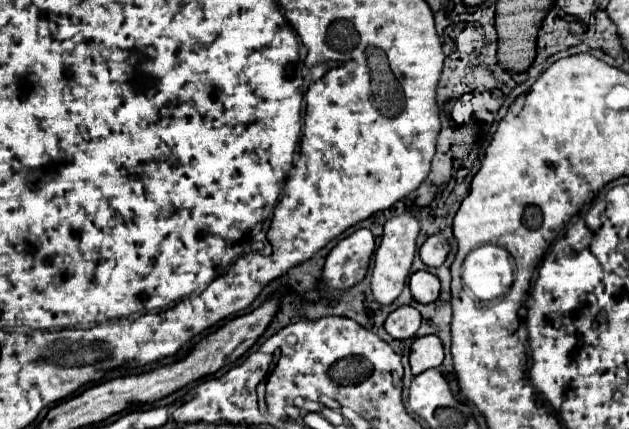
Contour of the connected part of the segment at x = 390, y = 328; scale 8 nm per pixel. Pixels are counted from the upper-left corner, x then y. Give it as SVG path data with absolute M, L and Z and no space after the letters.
M399 306L387 316L385 330L397 340L407 340L415 336L419 324L421 324L421 314L413 306Z

